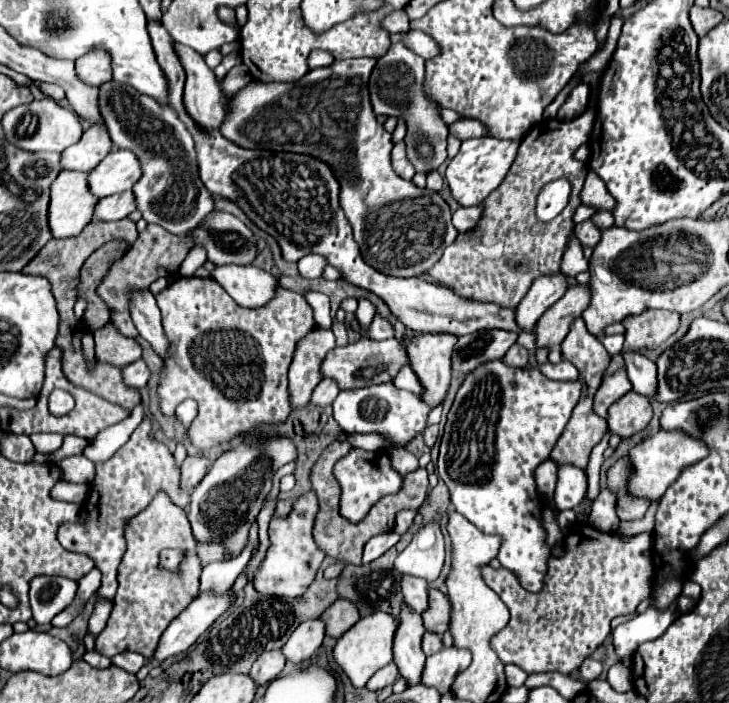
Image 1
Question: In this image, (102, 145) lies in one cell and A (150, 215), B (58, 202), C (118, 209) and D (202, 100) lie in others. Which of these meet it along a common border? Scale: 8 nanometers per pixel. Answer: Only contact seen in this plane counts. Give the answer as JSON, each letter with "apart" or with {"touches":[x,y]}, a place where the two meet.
{"A":{"touches":[109,135]},"B":{"touches":[74,170]},"C":"apart","D":"apart"}

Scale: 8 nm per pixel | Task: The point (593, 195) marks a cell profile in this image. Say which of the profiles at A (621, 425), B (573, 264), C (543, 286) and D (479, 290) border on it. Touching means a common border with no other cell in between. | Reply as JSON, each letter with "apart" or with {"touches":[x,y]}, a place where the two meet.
{"A":"apart","B":"apart","C":"apart","D":{"touches":[582,186]}}

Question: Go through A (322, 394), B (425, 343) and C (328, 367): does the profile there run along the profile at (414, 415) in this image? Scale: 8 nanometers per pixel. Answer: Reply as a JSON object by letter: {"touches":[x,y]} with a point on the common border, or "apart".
{"A":{"touches":[335,397]},"B":{"touches":[423,401]},"C":{"touches":[366,386]}}

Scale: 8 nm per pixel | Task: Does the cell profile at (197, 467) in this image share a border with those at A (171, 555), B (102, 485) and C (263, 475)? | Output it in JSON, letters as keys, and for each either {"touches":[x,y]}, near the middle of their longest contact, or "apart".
{"A":"apart","B":{"touches":[178,481]},"C":{"touches":[202,478]}}

